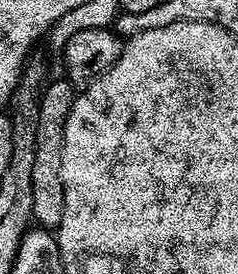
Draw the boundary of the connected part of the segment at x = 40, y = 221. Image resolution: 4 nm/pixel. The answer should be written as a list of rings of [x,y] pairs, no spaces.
[[[55,79],[44,88],[39,99],[39,122],[37,123],[37,147],[33,155],[33,211],[31,212],[36,226],[58,230],[61,215],[65,207],[65,191],[61,183],[61,147],[65,119],[77,96],[76,86],[66,79]]]

